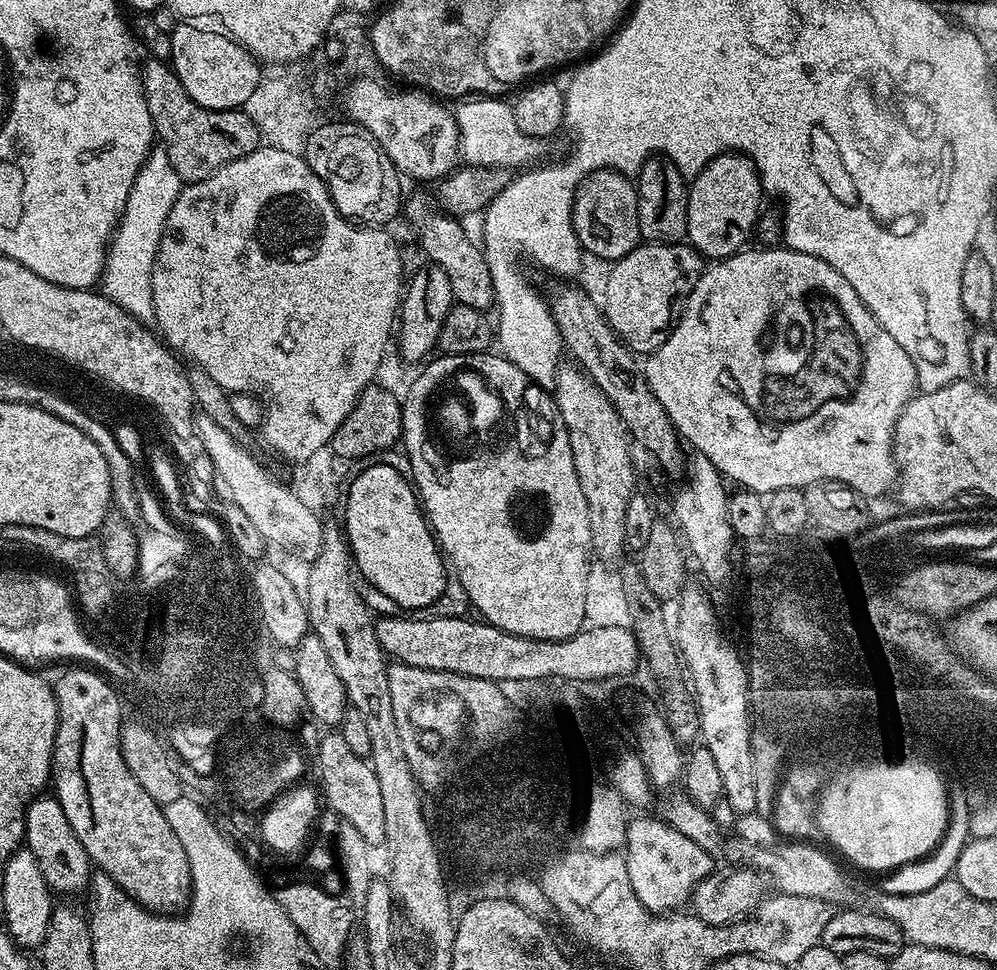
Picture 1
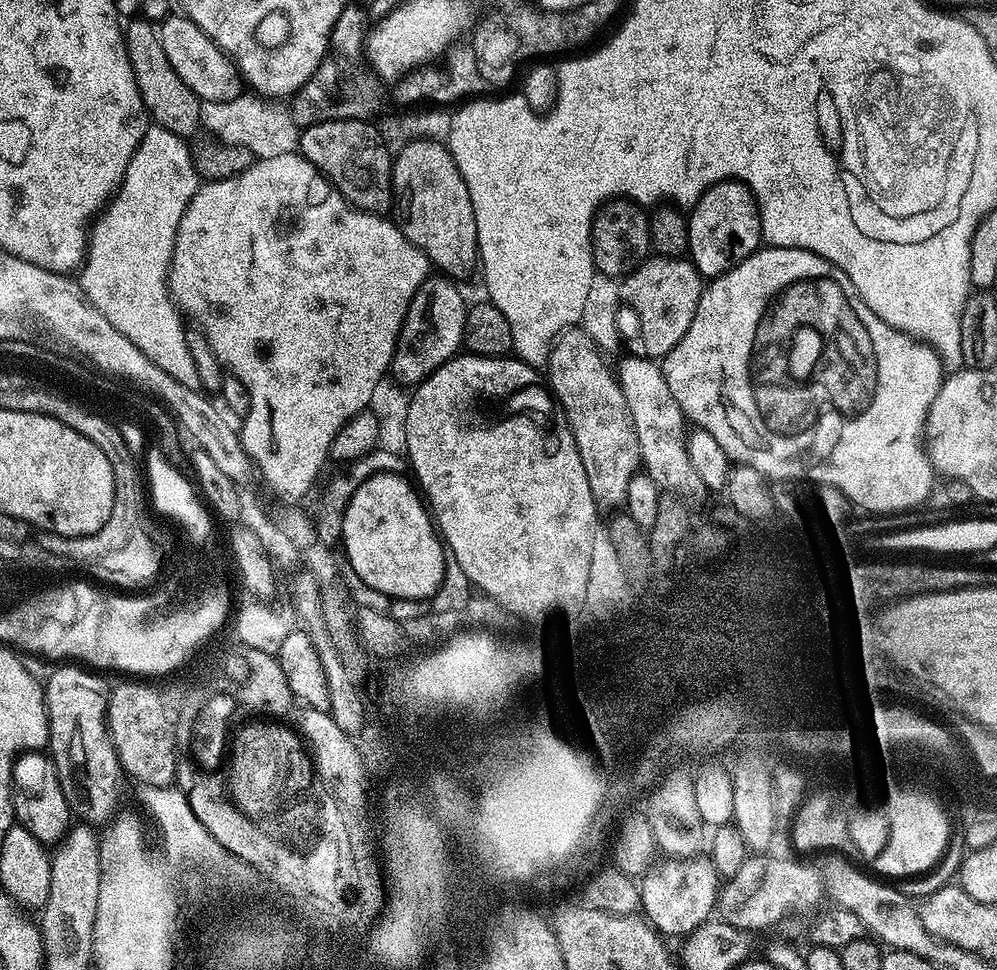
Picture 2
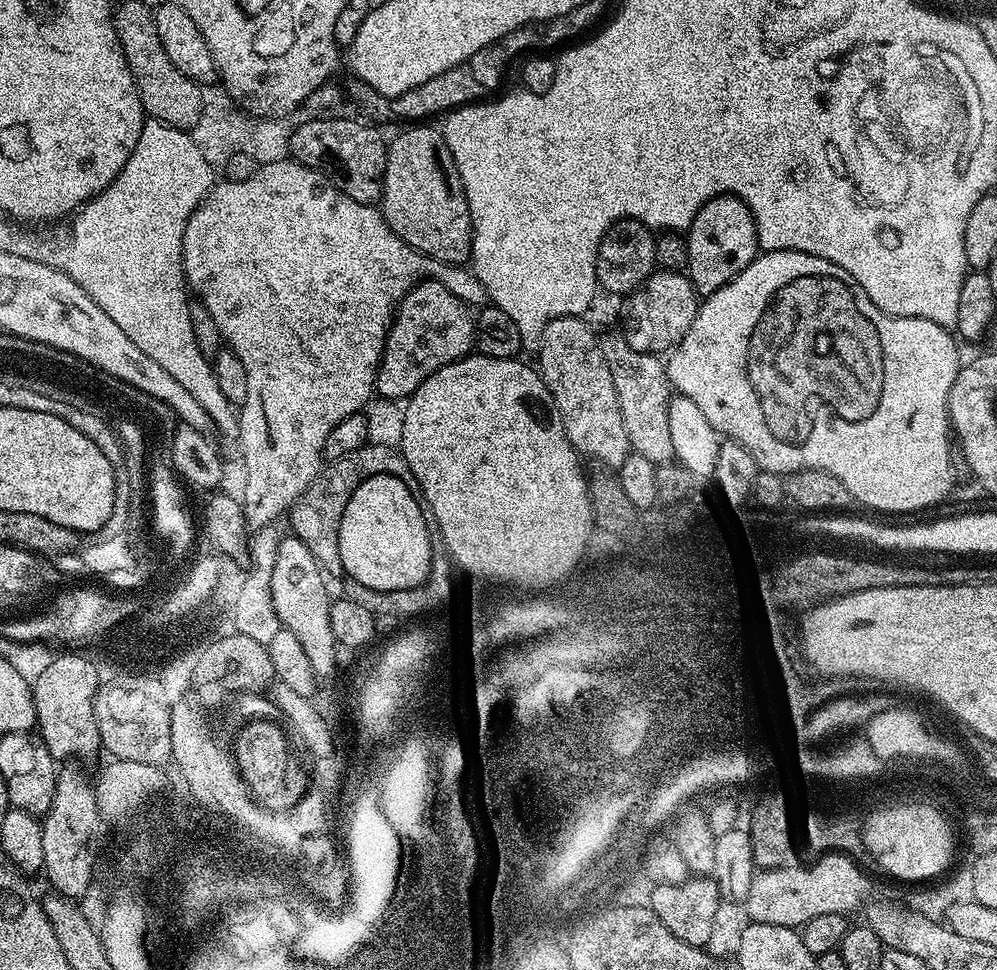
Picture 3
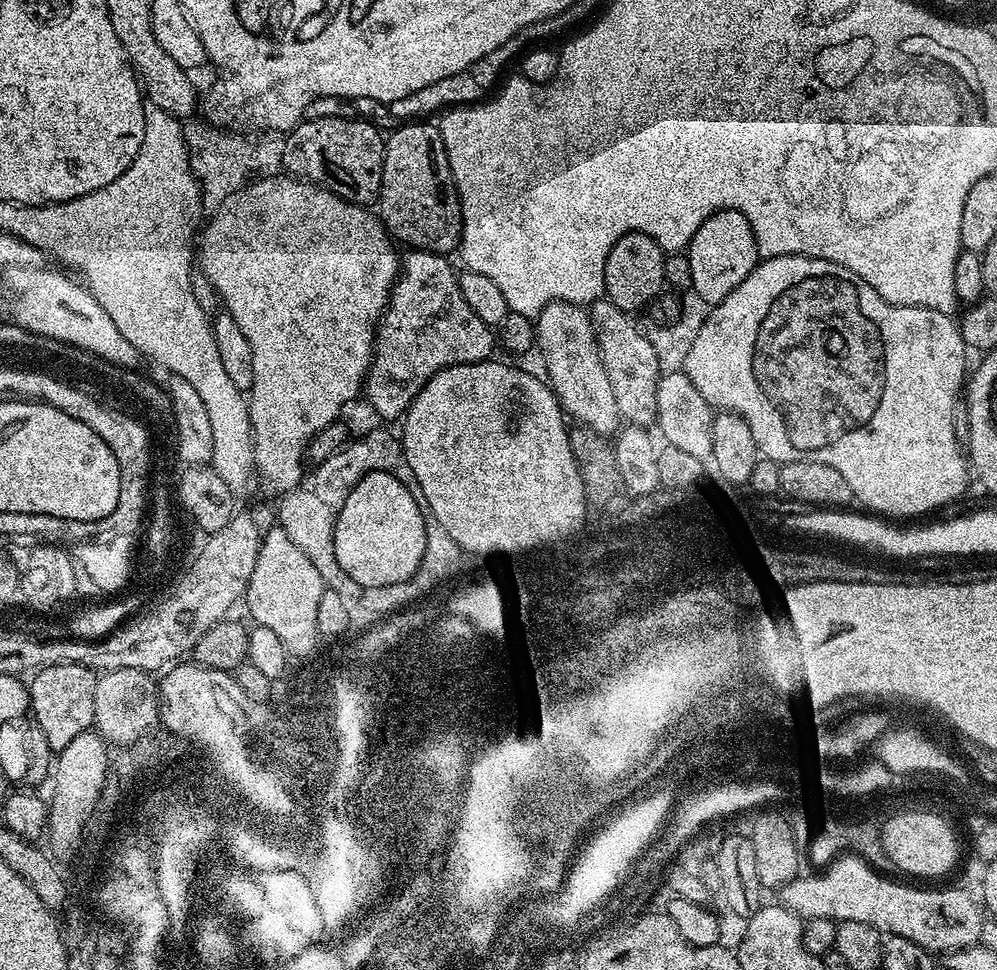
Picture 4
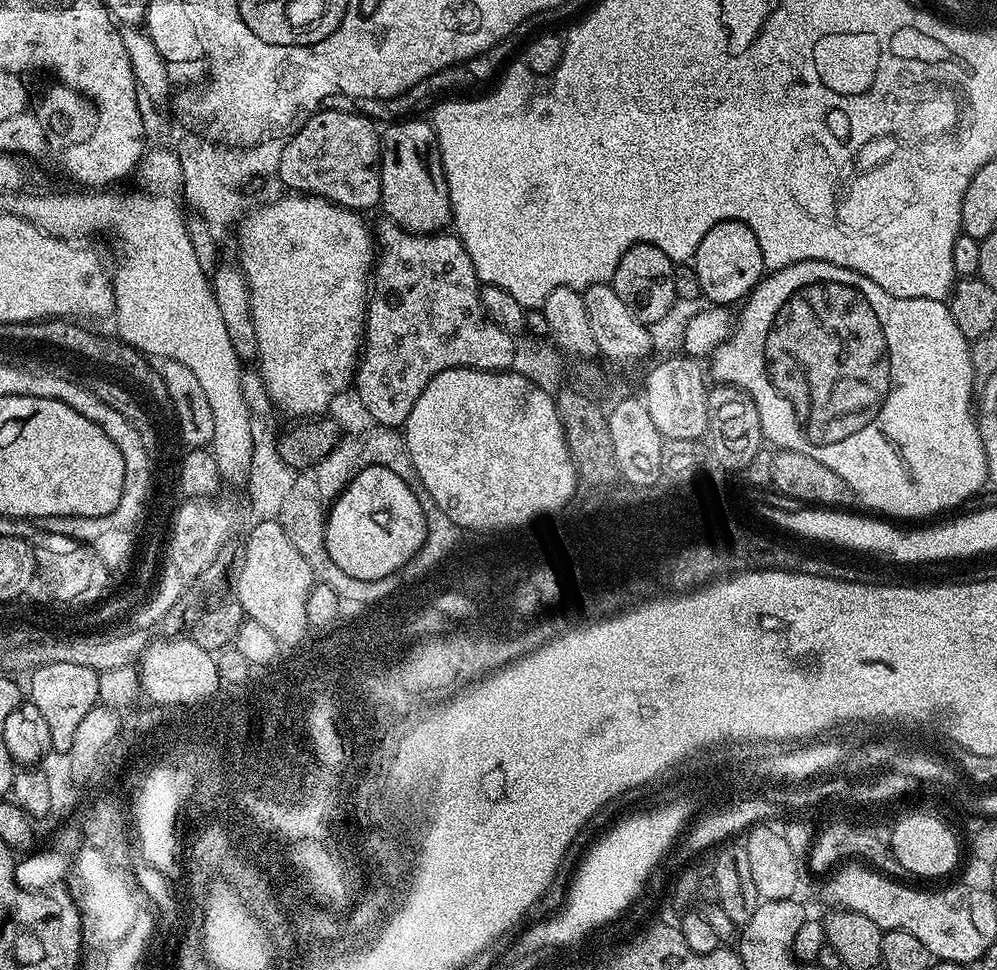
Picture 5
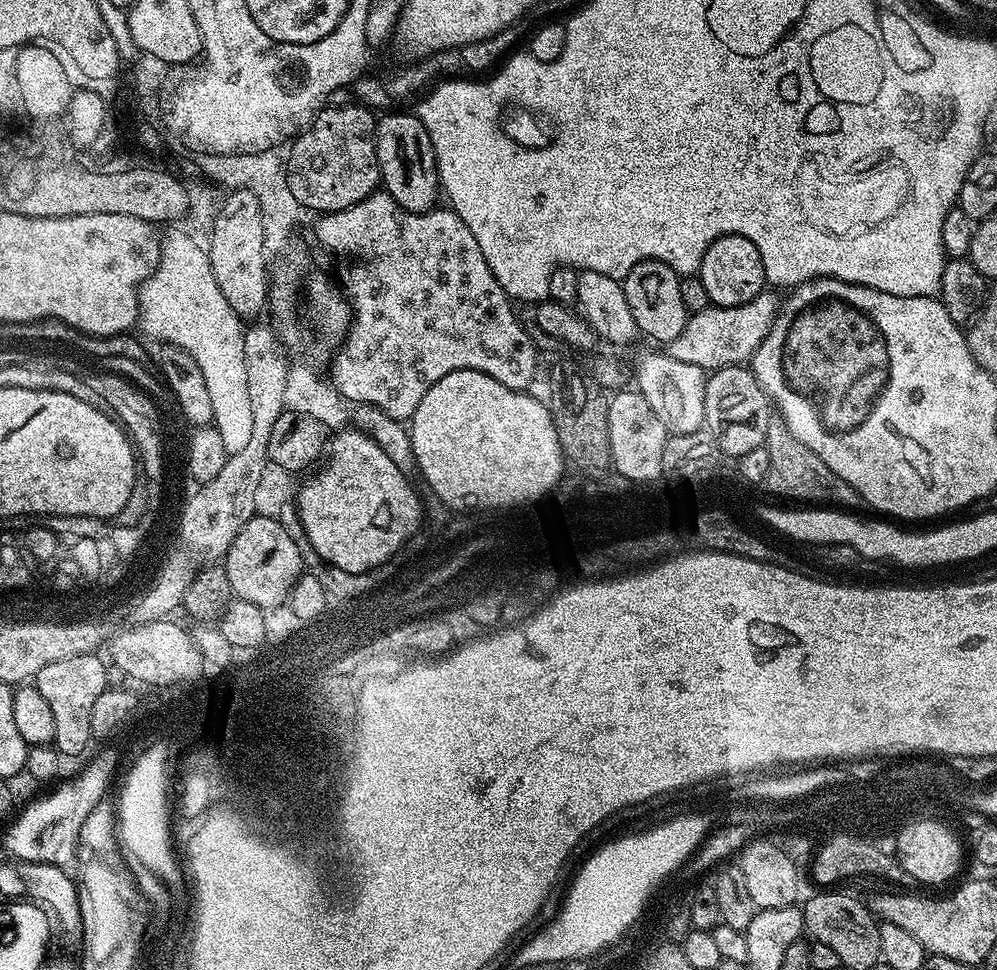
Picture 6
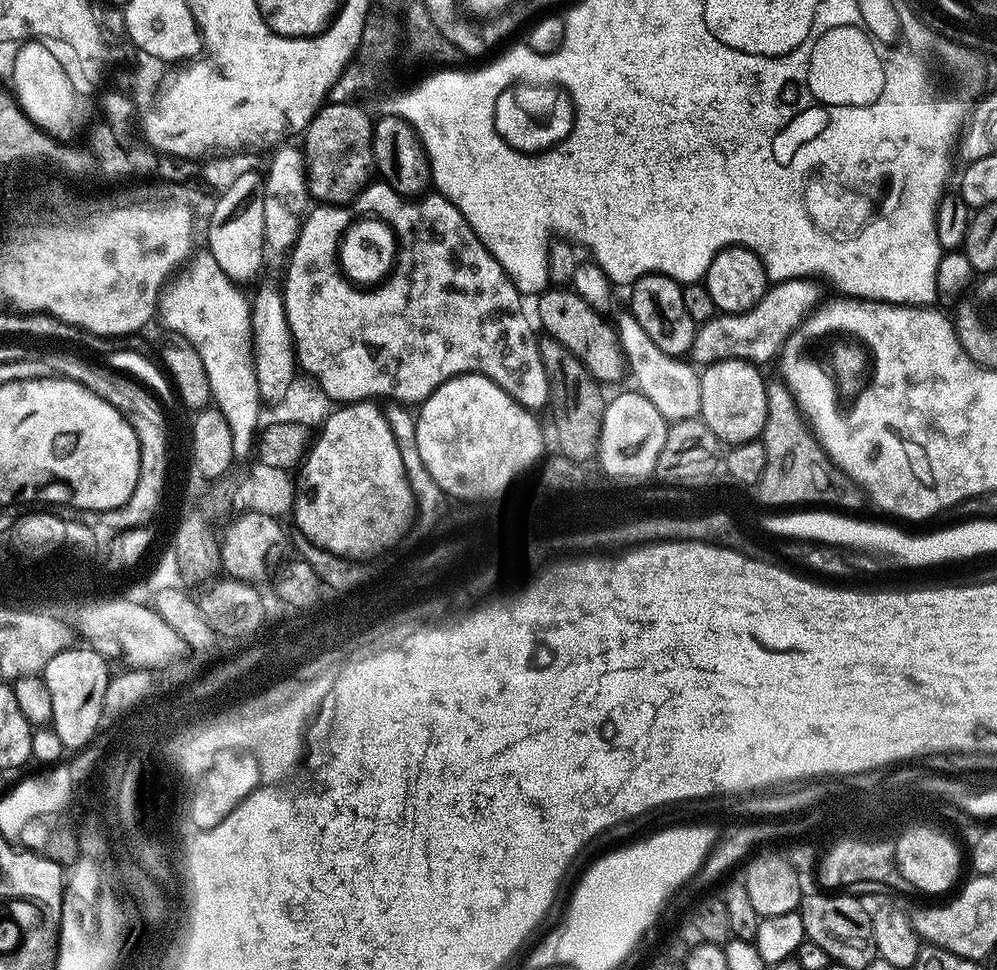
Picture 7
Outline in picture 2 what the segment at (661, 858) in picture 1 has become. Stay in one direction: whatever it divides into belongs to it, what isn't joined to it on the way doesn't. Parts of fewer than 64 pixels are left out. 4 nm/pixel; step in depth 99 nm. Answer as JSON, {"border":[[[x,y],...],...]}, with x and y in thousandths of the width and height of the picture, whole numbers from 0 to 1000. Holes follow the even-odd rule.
{"border":[[[709,881],[664,887],[666,888],[659,895],[651,894],[645,900],[646,908],[641,908],[642,936],[659,961],[667,966],[685,967],[691,965],[700,955],[711,952],[713,944],[710,943],[715,943],[724,903]]]}

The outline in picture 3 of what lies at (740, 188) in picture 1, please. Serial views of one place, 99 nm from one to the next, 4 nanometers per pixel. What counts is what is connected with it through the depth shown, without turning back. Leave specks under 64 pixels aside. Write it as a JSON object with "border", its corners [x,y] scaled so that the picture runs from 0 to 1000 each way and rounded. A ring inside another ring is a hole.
{"border":[[[717,202],[700,216],[696,229],[688,236],[690,274],[688,284],[703,306],[728,295],[763,259],[754,218],[739,202]]]}

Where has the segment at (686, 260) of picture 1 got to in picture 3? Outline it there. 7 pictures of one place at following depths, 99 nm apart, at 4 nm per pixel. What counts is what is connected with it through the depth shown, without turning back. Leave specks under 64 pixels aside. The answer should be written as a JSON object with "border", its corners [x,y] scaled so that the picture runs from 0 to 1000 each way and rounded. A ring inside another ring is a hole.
{"border":[[[661,277],[651,285],[645,296],[639,297],[633,305],[632,324],[638,329],[638,336],[631,351],[641,363],[660,365],[681,354],[692,338],[701,318],[700,303],[687,281]]]}

